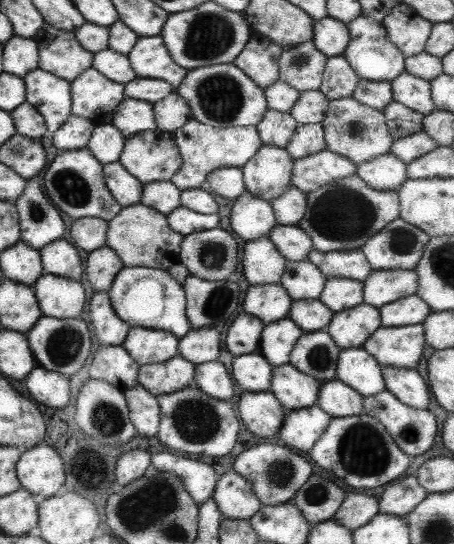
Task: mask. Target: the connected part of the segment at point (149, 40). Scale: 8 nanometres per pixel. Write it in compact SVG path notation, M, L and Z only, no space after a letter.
M159 36L138 37L127 58L136 77L160 79L174 89L188 72L172 62Z

